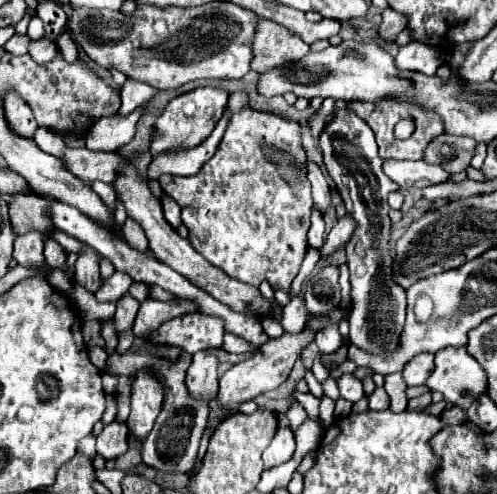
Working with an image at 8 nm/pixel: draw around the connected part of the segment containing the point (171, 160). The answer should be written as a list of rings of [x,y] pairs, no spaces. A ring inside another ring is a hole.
[[[223,115],[215,127],[215,131],[197,147],[189,149],[189,151],[165,151],[159,153],[157,157],[153,157],[153,161],[149,163],[147,169],[147,179],[159,179],[159,175],[165,173],[173,173],[173,175],[195,175],[203,163],[217,151],[217,145],[225,133],[225,123],[227,123],[227,115]]]

